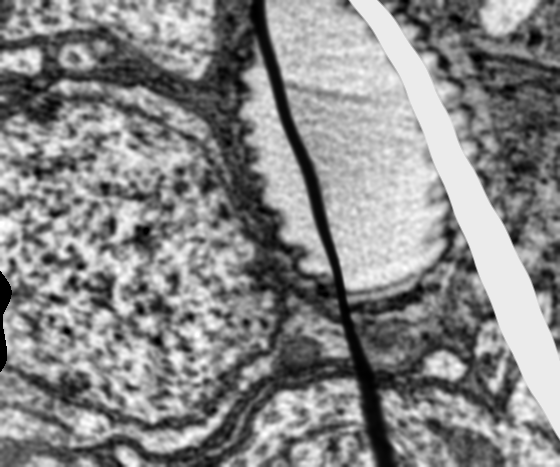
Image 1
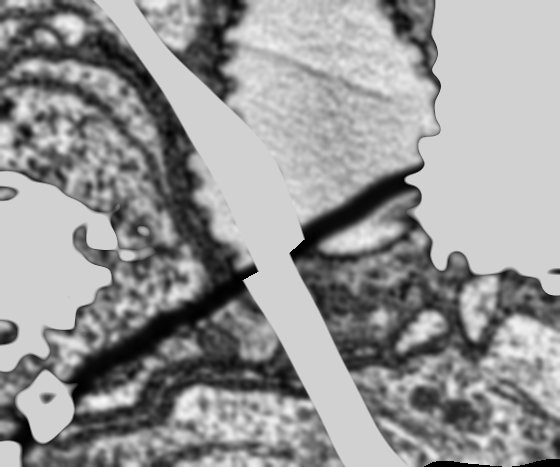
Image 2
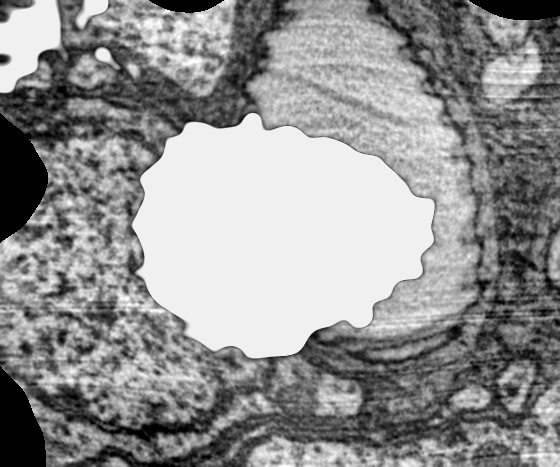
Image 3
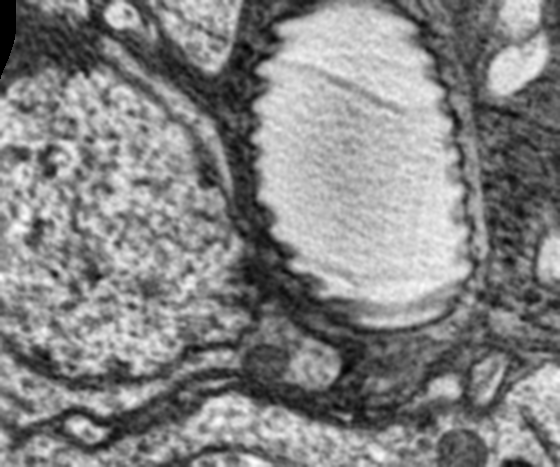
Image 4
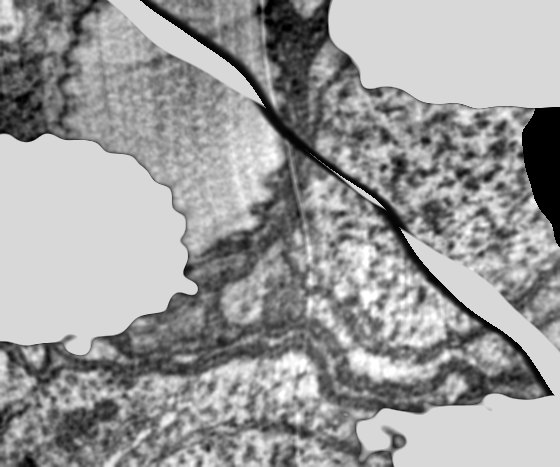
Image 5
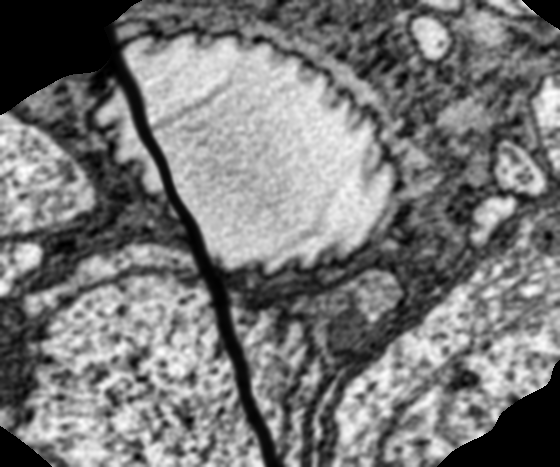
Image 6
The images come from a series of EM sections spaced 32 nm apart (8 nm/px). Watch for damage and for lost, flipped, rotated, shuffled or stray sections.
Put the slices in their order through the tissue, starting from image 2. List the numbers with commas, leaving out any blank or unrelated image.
2, 5, 1, 3, 4, 6

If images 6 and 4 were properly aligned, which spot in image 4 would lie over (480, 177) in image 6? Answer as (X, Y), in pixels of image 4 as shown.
(464, 363)

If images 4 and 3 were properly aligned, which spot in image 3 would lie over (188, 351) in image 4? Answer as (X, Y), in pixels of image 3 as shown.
(219, 395)

